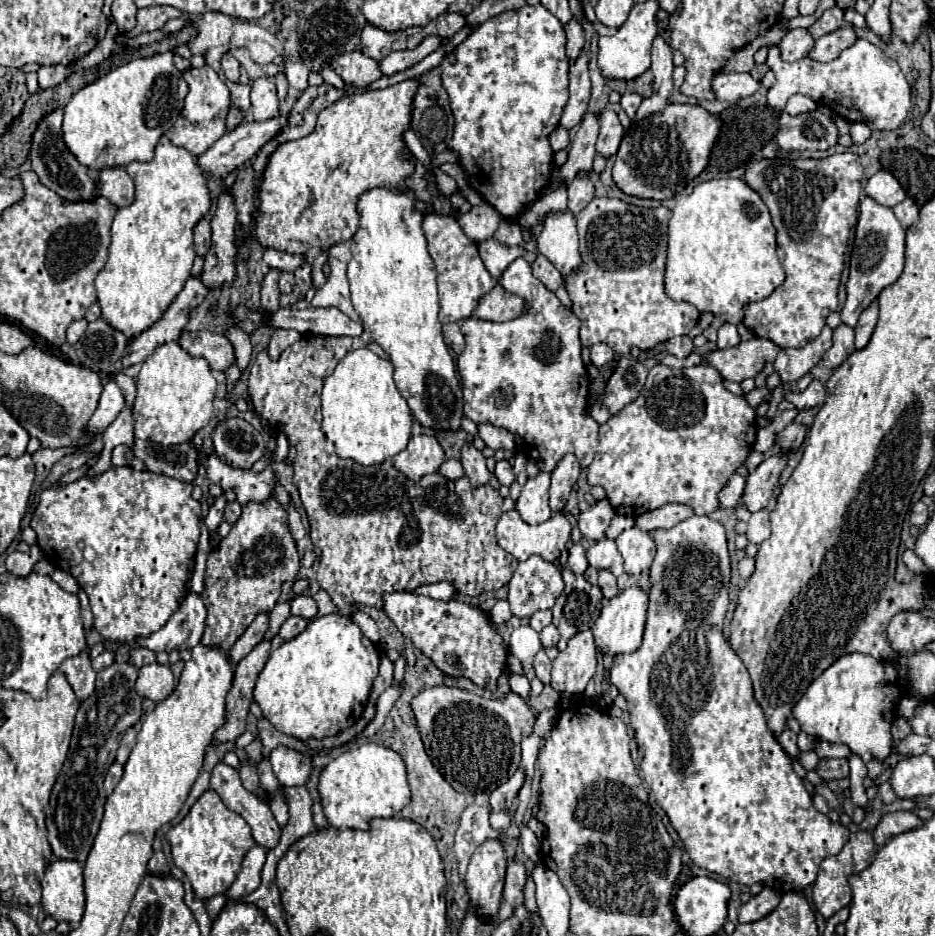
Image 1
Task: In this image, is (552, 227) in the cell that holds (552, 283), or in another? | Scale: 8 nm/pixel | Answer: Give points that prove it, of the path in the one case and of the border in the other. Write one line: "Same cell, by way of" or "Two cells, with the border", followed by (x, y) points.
Two cells, with the border (538, 253), (545, 255), (553, 263), (555, 269), (563, 276)

